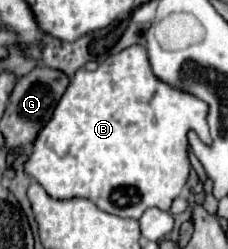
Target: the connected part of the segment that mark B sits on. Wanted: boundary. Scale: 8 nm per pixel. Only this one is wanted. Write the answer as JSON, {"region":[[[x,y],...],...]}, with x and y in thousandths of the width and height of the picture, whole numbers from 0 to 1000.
{"region":[[[588,177],[474,225],[412,289],[377,273],[333,289],[219,490],[149,570],[114,691],[167,723],[228,795],[386,795],[439,843],[535,876],[605,884],[658,827],[746,843],[763,795],[807,771],[842,683],[825,643],[825,530],[860,530],[895,578],[921,578],[904,450],[912,434],[886,402],[825,369],[781,369],[781,353],[746,353],[746,337],[693,321],[658,273],[640,193]]]}

